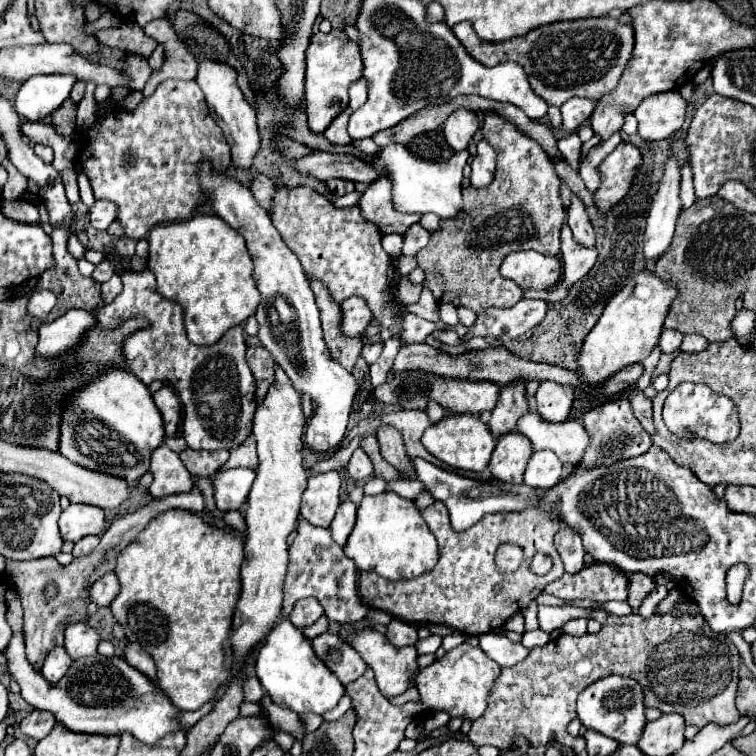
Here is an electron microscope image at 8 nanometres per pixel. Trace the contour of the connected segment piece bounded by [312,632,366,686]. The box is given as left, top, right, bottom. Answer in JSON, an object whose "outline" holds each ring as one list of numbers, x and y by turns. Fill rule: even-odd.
{"outline":[[324,632,316,636,312,640,312,648,344,686,360,678,366,670,366,662,360,658,360,654,356,654,356,650,352,650,352,646,342,642,336,634]]}

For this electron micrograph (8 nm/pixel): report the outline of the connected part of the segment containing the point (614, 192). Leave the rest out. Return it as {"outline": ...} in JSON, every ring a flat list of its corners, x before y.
{"outline":[[620,142,606,156,606,160,600,166,602,184,594,192,594,202,600,210,612,208,620,198,626,196,638,164,640,164,640,152,630,142]]}

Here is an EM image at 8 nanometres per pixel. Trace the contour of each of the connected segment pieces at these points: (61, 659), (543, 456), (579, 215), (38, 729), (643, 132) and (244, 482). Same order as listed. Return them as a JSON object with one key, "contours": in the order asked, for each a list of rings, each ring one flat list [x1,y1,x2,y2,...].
{"contours":[[[54,648,46,656,46,662,42,666,42,674,50,684,56,684,66,674,70,664,72,664,72,658,68,658,68,652,64,648]],[[548,450,534,452,524,472,524,484,532,488,552,488,560,482,562,470,562,462,556,458,556,454]],[[578,194,570,196,570,208,568,208,568,220,570,220,570,228,574,232,574,238,584,244,584,246,594,246,594,230,592,224,588,220,586,214,586,206,580,200]],[[32,710,32,714,28,714,22,722,20,722,20,732,24,736,30,736,34,740,42,740,44,736,50,734,50,730,54,728,56,718,52,718,52,714,48,712,40,712,40,710]],[[660,92,642,100,634,110,638,134,644,140,664,140,678,132,684,124,686,102,680,92]],[[232,468,218,472,212,480,218,510,242,510,242,506,248,502,248,494,254,480,256,472,250,468]]]}

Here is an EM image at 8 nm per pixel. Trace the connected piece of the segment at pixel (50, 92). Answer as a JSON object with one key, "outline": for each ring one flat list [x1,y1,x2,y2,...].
{"outline":[[68,74,28,78,14,98,18,116,28,122,40,122,50,116,70,96,74,82,76,78]]}

